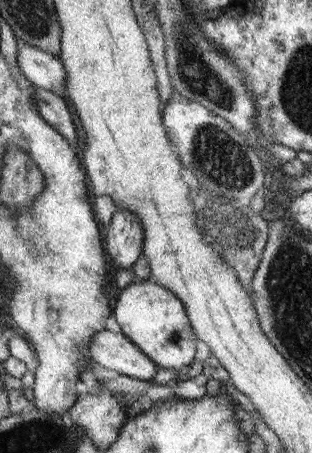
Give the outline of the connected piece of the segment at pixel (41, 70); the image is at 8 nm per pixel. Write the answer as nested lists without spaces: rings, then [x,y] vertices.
[[[24,43],[18,54],[18,67],[32,84],[67,99],[66,72],[58,56]]]

